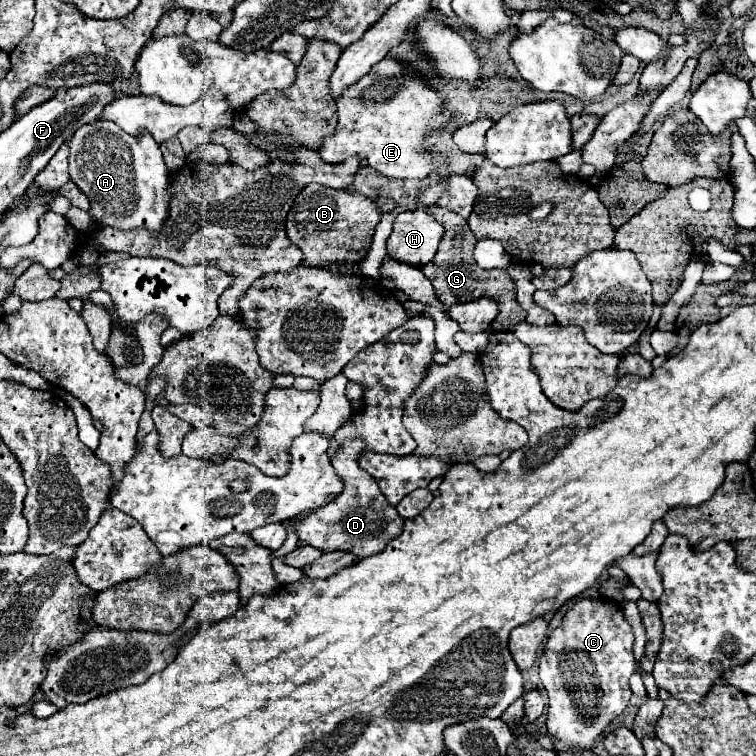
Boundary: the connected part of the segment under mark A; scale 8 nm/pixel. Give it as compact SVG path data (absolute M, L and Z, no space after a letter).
M93 121L79 127L69 141L69 173L73 183L89 197L91 209L89 215L99 227L117 227L117 229L135 229L145 227L149 231L161 231L163 219L169 213L169 169L163 161L161 147L155 139L141 131L139 135L129 135L111 121Z

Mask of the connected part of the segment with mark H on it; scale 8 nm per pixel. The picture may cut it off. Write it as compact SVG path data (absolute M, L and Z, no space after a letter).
M425 209L399 213L387 239L387 255L395 261L423 267L435 257L443 233L443 225Z

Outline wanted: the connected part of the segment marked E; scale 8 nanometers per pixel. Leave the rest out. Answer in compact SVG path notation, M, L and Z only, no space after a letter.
M385 57L377 65L373 65L371 71L353 85L353 95L341 95L337 99L337 107L339 107L339 123L335 135L325 137L317 149L325 163L343 163L345 159L357 155L359 159L365 159L369 167L373 167L375 171L379 171L389 179L425 179L431 171L437 171L441 163L449 161L445 155L427 151L427 141L431 129L445 125L451 119L451 115L445 115L437 91L427 87L425 79L419 79L415 71L407 69L403 63L391 57Z

